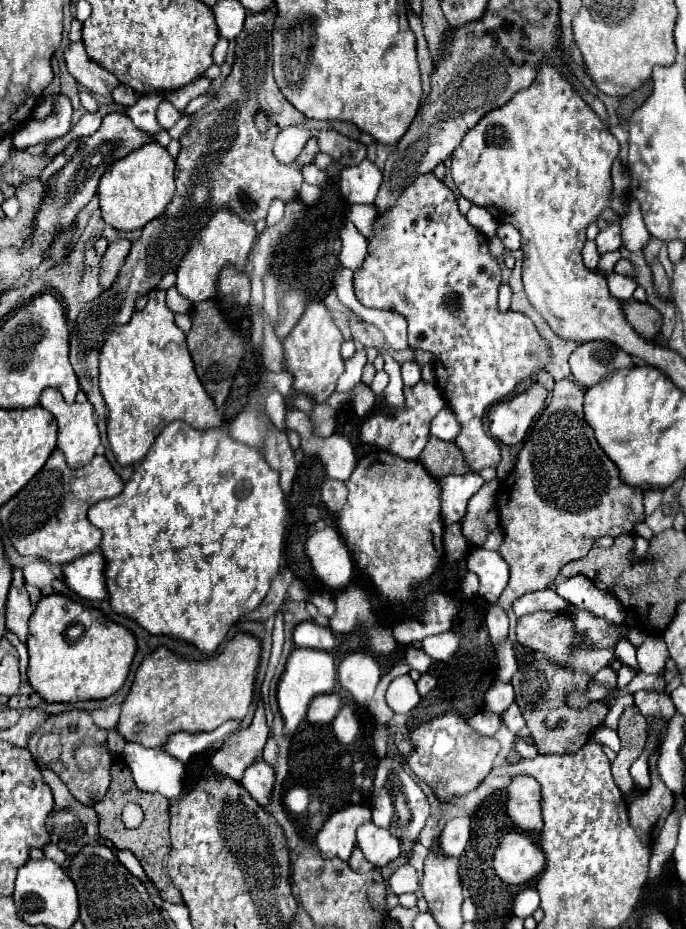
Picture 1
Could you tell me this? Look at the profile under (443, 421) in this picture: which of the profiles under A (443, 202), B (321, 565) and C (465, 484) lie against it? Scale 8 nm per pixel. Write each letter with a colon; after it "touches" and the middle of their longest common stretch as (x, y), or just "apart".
A: touches (457, 419)
B: apart
C: apart

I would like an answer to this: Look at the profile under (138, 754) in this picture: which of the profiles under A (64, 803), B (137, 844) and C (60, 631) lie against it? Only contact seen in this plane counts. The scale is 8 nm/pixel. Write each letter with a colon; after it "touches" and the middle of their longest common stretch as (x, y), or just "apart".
A: apart
B: touches (135, 782)
C: apart

